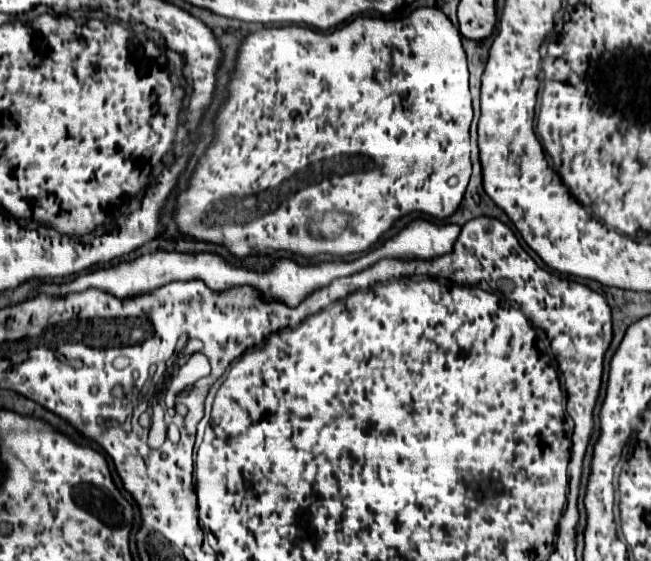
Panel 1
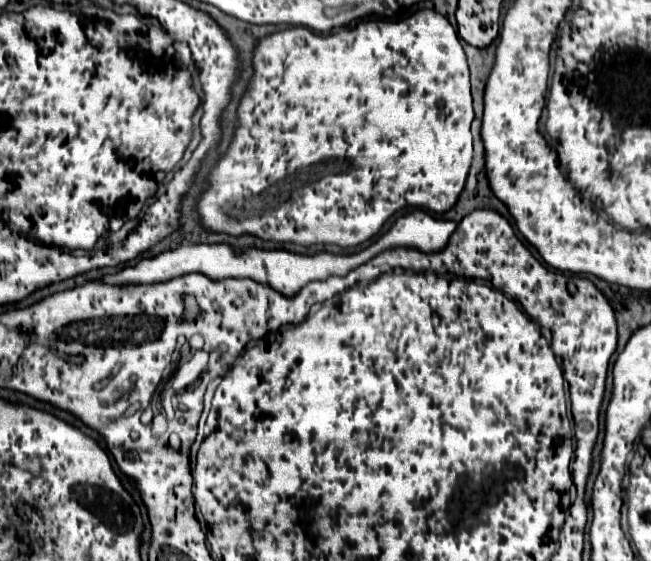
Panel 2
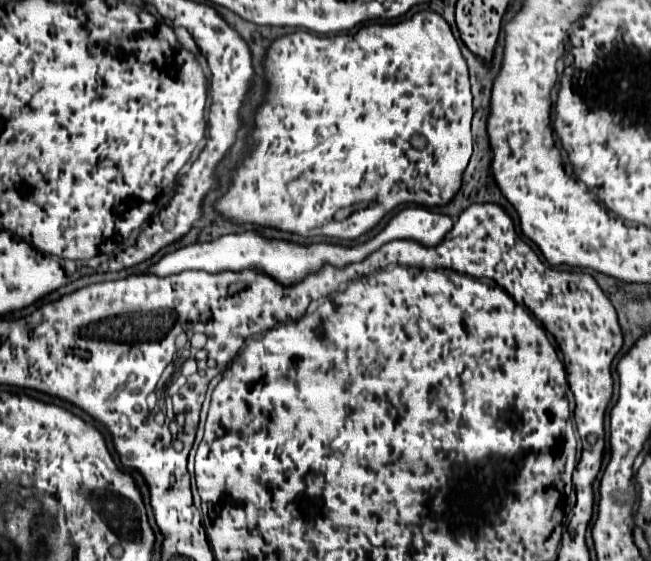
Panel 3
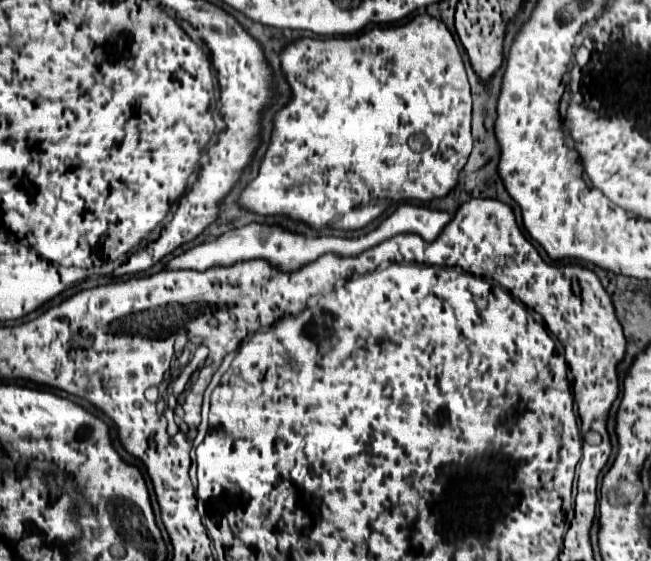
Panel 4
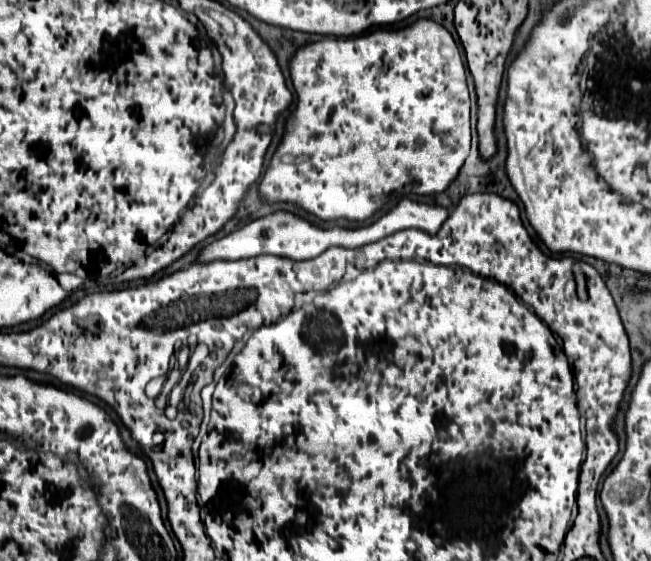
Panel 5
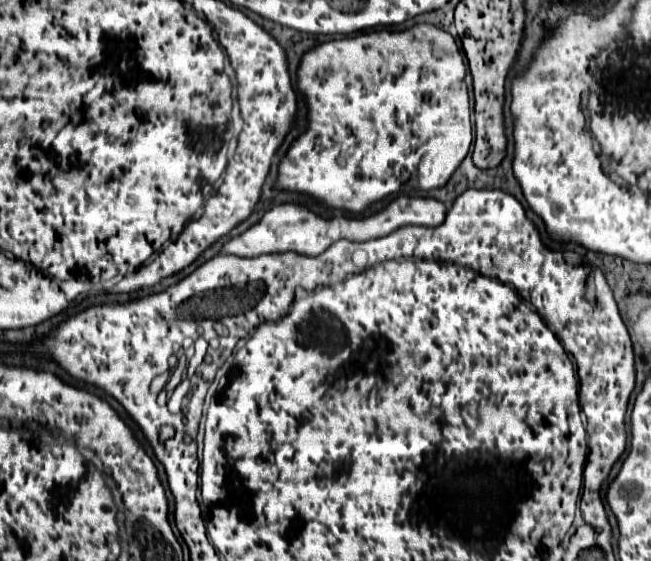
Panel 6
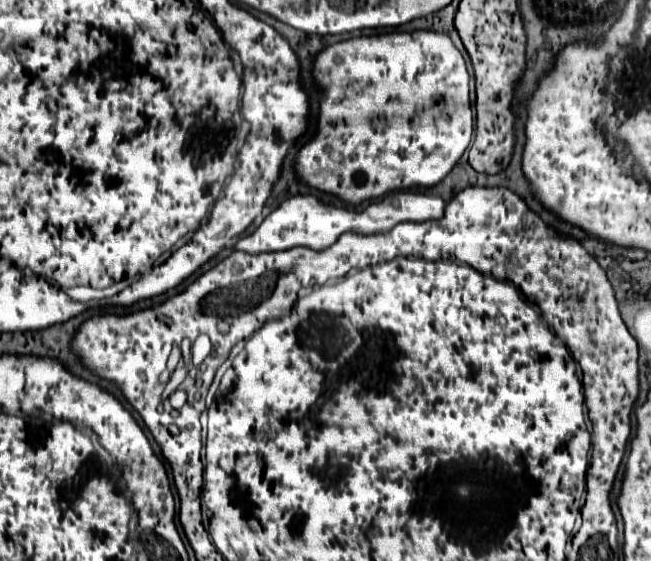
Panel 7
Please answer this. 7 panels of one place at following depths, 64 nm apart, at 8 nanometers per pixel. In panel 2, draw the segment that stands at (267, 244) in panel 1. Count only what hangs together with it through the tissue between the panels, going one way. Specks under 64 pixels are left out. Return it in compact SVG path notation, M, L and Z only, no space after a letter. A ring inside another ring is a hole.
M418 10L416 14L412 14L410 18L404 18L400 22L390 22L384 19L366 19L362 20L366 22L359 22L356 28L346 28L346 30L340 30L336 34L314 34L310 32L308 28L290 28L290 30L282 30L282 32L276 32L276 34L270 34L266 38L262 38L254 50L254 78L252 78L252 84L246 92L246 96L242 98L242 104L238 108L238 118L240 118L240 126L236 130L236 136L226 152L226 156L218 162L218 166L214 168L212 172L212 186L204 192L204 196L200 198L200 214L202 214L202 224L208 228L208 230L214 230L214 232L226 232L230 236L240 236L240 234L254 234L254 236L260 236L264 240L274 240L274 242L294 242L294 244L302 244L302 246L310 246L310 244L338 244L342 248L348 248L348 246L356 246L364 240L368 240L370 236L374 236L382 224L392 216L396 214L398 210L402 208L412 208L412 206L418 206L418 208L428 208L432 212L446 212L448 208L454 206L454 202L458 200L458 194L462 192L464 188L464 182L466 182L466 174L468 174L468 168L470 168L470 158L472 158L472 136L470 136L470 122L474 118L474 112L472 112L472 96L470 96L470 76L468 76L468 64L466 64L466 56L464 56L464 50L460 46L460 40L458 40L458 34L454 32L452 24L438 12L434 10Z

